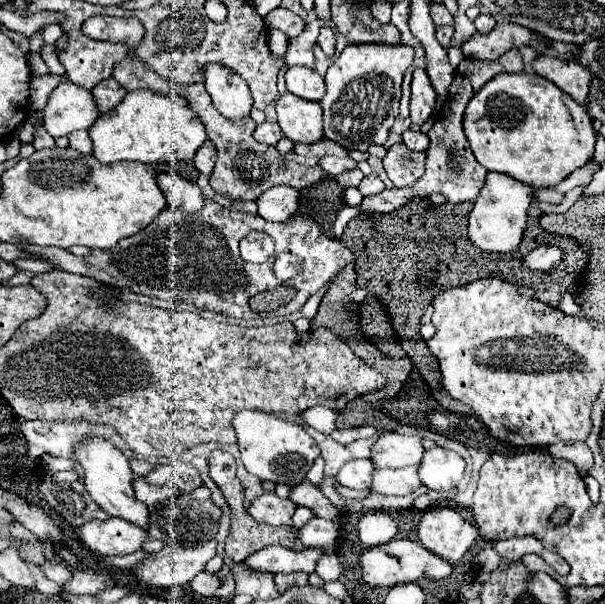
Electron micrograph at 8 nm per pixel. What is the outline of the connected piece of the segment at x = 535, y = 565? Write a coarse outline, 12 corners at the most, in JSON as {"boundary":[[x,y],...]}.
{"boundary":[[528,555],[524,561],[528,571],[544,571],[554,575],[558,581],[558,575],[554,569],[550,569],[540,557]]}

